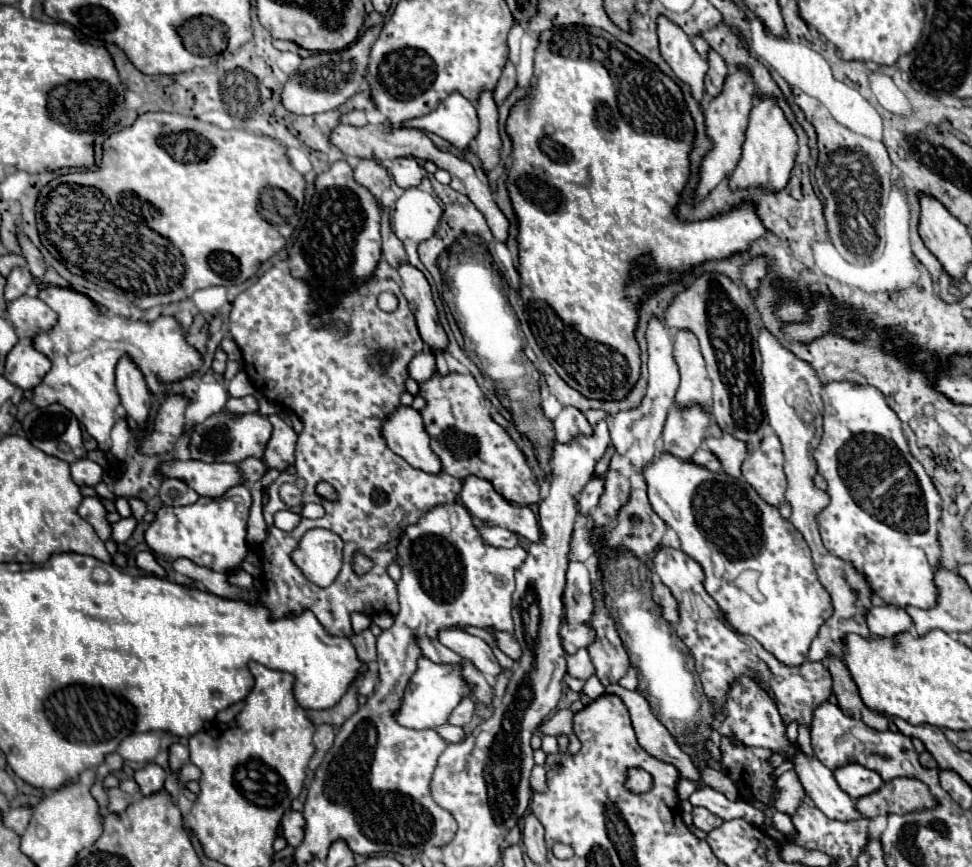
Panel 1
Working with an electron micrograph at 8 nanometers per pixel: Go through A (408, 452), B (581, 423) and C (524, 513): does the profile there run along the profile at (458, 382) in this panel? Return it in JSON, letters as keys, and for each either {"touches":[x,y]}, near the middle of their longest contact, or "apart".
{"A":{"touches":[429,441]},"B":"apart","C":{"touches":[495,490]}}

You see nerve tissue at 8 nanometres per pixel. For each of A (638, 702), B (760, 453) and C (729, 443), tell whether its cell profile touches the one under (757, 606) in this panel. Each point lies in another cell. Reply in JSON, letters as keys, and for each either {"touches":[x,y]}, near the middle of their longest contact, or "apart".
{"A":"apart","B":{"touches":[759,493]},"C":{"touches":[731,475]}}

